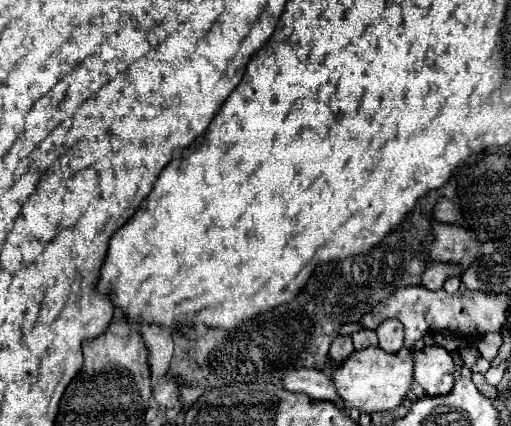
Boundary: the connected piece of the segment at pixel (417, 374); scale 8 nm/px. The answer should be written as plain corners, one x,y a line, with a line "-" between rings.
424,345
414,351
414,379
428,395
446,395
454,387
452,355
440,345

